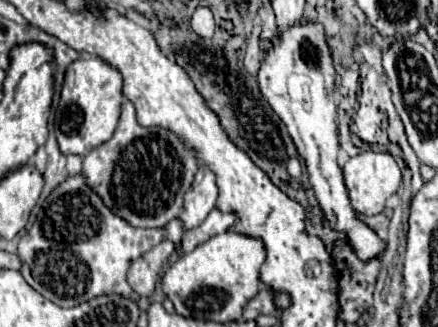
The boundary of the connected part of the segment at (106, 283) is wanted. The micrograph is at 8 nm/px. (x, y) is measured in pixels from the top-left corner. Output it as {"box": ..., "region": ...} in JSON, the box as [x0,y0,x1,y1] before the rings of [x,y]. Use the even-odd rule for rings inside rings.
{"box":[19,174,165,306],"region":[[[83,174],[69,176],[61,182],[43,202],[43,214],[39,214],[29,232],[19,240],[19,258],[23,262],[23,278],[47,300],[57,306],[77,306],[101,294],[119,294],[139,302],[139,296],[127,282],[127,268],[133,258],[139,258],[153,246],[165,240],[165,228],[135,228],[115,212],[111,212],[103,200],[87,186]]]}

